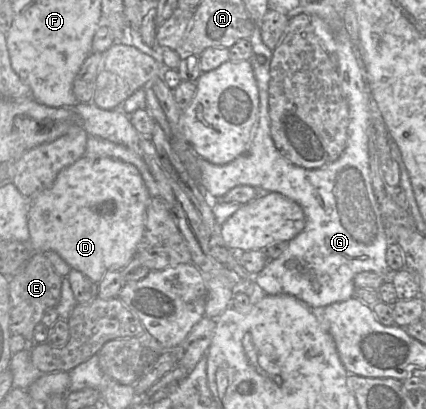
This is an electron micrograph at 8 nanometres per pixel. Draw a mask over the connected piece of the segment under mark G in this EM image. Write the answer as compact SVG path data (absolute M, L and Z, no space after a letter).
M310 16L310 19L322 47L337 59L337 71L349 106L349 137L343 154L322 168L305 169L292 164L277 150L271 137L268 103L273 53L262 40L260 25L255 25L249 38L253 49L249 61L258 87L259 110L248 147L225 165L215 165L200 158L198 169L199 184L212 201L237 186L248 185L257 188L261 194L280 193L302 207L306 217L302 232L288 242L280 257L269 260L254 277L267 295L290 295L315 309L354 297L354 278L360 272L391 275L395 272L390 271L387 264L389 240L371 182L369 127L372 110L367 78L346 28L336 34L320 17Z

